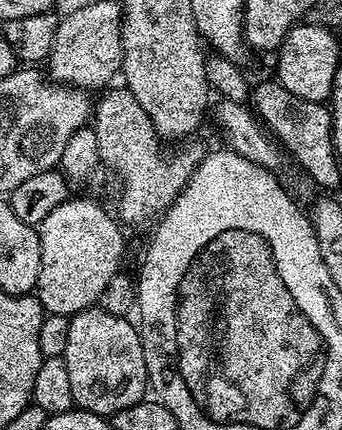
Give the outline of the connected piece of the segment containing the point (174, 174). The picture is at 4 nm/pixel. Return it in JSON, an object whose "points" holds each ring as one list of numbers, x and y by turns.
{"points":[[111,86,93,104,93,127,101,146,101,164,115,172,123,193,119,196,117,216,124,225,158,221,171,203,181,195,189,178,203,161,205,148,193,142,183,142,176,152,166,156,164,141,155,132,153,122,126,86]]}

